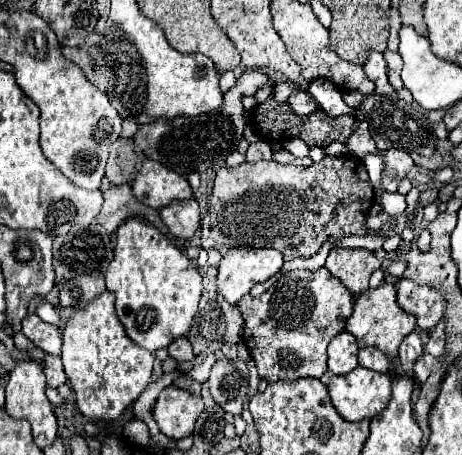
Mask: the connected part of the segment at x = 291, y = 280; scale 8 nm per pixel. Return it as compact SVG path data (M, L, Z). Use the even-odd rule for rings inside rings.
M320 268L316 272L292 270L288 274L282 274L280 280L276 284L272 284L262 296L254 298L254 296L246 294L238 302L238 308L244 318L244 342L256 364L258 376L262 380L266 380L268 384L272 384L278 380L320 378L328 370L326 348L334 336L338 336L340 332L346 330L346 320L354 308L354 296L326 268Z

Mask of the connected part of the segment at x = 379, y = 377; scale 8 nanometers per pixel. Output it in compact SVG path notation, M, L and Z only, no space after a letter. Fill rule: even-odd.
M358 366L348 374L332 376L328 396L344 420L370 420L386 408L390 400L390 382L388 374Z

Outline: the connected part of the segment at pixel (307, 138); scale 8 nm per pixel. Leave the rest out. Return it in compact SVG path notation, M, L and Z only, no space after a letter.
M270 96L266 102L258 104L252 114L260 114L260 138L266 142L288 142L290 138L302 138L308 146L326 146L330 142L342 142L346 144L346 140L350 138L350 134L358 128L358 120L352 114L342 114L332 118L323 110L317 109L310 116L298 116L294 114L288 104L276 104L274 98Z

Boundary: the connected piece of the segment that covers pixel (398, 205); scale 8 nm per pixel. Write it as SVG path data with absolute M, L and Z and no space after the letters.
M380 190L378 200L380 200L380 206L384 208L384 212L388 212L388 214L392 214L392 216L400 214L400 212L406 208L404 196L398 194L398 192L382 192L382 190Z

